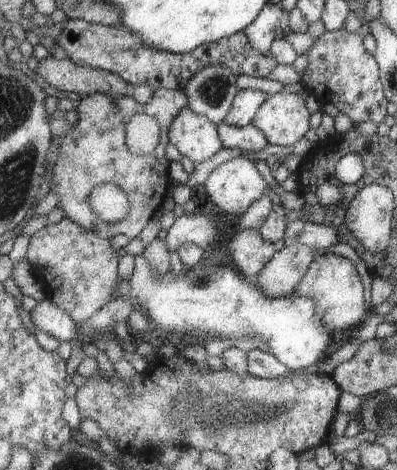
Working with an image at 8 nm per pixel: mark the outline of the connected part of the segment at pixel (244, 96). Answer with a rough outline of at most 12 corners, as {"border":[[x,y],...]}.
{"border":[[241,89],[224,122],[244,127],[253,122],[270,96]]}

